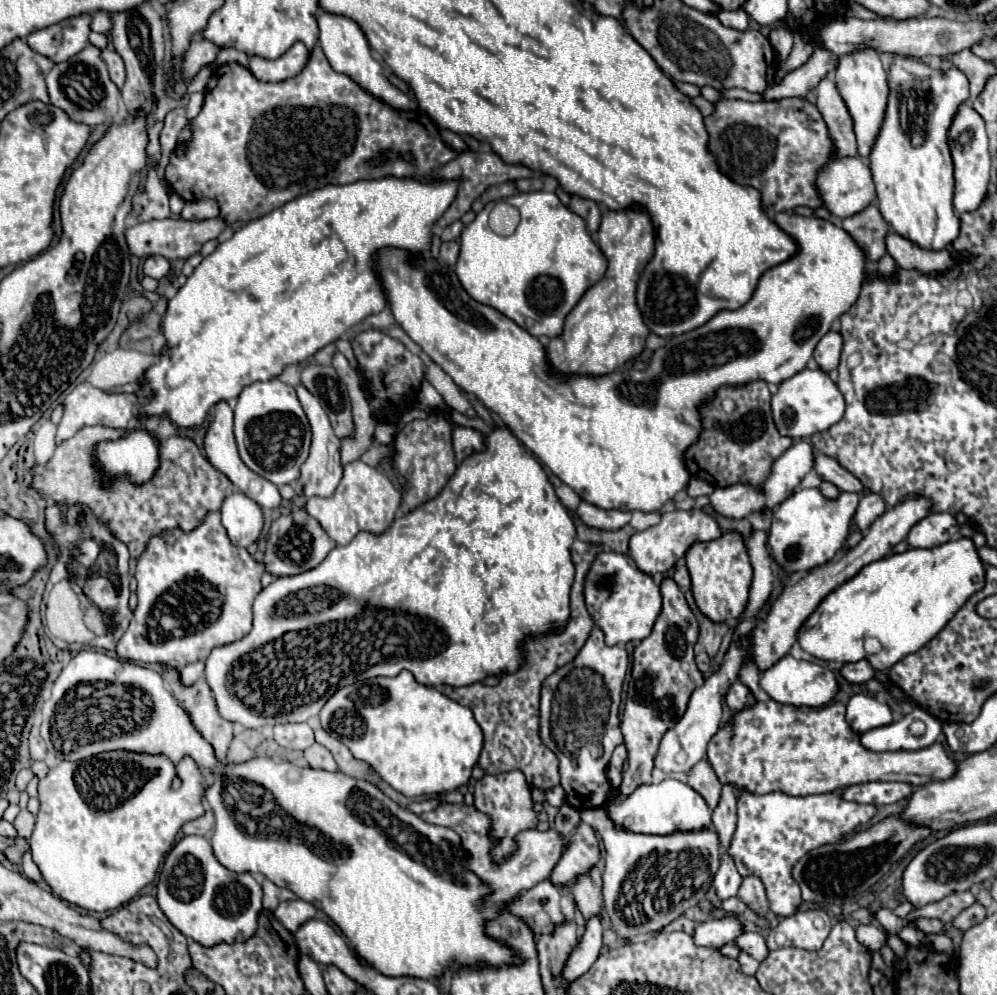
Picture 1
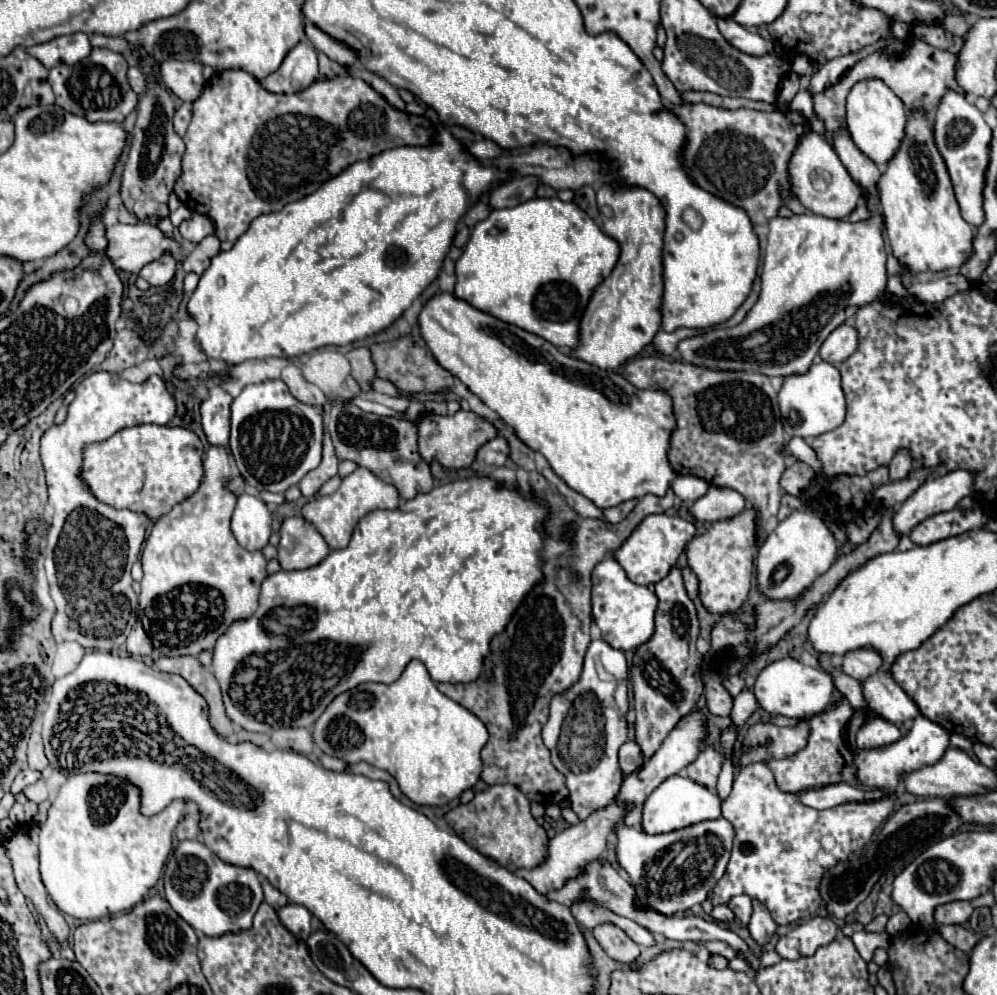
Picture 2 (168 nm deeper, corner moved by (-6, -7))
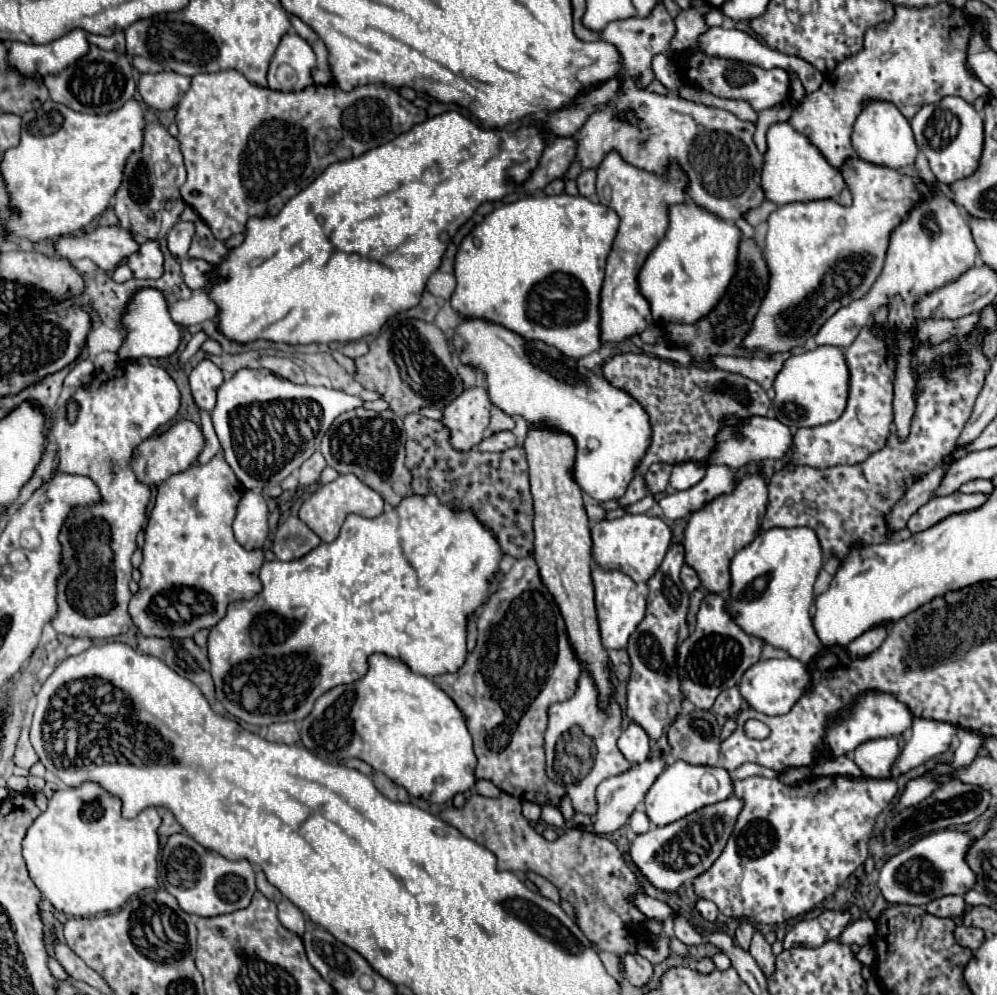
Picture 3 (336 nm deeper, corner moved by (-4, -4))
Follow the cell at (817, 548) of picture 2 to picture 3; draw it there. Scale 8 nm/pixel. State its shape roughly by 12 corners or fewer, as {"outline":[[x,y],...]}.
{"outline":[[772,528],[732,560],[744,632],[808,664],[824,556],[812,528]]}

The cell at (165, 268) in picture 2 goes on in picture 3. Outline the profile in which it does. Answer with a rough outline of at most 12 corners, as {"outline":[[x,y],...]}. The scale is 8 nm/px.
{"outline":[[144,242],[128,258],[136,278],[160,278],[164,254],[160,242]]}

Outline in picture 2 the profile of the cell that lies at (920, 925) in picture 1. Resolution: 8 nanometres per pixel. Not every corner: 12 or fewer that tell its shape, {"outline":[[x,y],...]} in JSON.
{"outline":[[962,925],[940,927],[940,935],[962,951],[972,951],[980,935]]}

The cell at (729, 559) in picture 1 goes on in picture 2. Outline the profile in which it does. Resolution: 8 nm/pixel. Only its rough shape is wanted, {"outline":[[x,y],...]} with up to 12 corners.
{"outline":[[756,509],[712,523],[686,545],[704,607],[744,605]]}

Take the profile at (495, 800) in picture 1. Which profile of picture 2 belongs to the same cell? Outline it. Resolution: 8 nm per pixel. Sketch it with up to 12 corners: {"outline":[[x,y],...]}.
{"outline":[[492,785],[444,815],[508,871],[534,869],[546,831],[514,785]]}

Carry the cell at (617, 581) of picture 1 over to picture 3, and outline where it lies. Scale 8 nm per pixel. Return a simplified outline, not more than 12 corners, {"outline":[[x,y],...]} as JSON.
{"outline":[[594,566],[602,644],[624,648],[646,598],[620,570]]}

